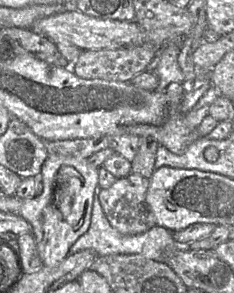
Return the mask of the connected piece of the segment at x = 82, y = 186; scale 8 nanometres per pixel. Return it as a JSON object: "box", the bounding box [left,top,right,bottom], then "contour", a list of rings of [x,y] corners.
{"box":[19,155,98,267],"contour":[[[48,155],[42,164],[42,192],[21,200],[19,216],[32,228],[42,265],[53,267],[69,254],[73,243],[89,228],[93,195],[98,185],[98,169],[87,159],[73,156]]]}

